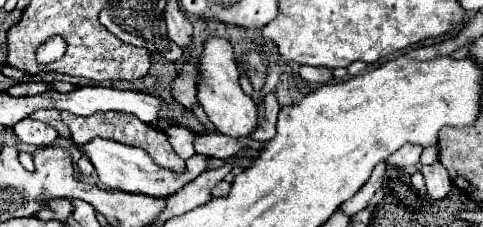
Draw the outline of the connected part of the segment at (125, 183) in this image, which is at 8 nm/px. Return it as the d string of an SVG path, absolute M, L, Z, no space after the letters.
M99 137L89 141L87 145L79 147L79 151L93 161L93 165L99 173L99 181L103 185L107 185L109 189L135 193L135 195L149 195L149 197L157 197L157 199L167 199L169 195L181 191L187 183L191 183L195 177L199 177L207 165L207 157L193 155L191 159L187 159L183 173L173 173L169 169L159 167L149 157L149 153L143 151L141 147L133 147L133 145L125 145L125 143L117 143L117 141L109 141L109 139L99 139Z

